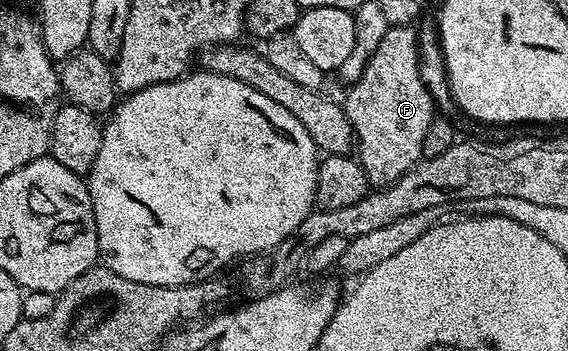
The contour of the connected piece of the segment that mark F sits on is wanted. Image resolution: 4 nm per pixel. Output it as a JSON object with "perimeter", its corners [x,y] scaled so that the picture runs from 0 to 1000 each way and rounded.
{"perimeter":[[[729,71],[685,74],[671,125],[650,160],[641,202],[627,234],[616,236],[611,282],[602,282],[604,316],[625,379],[629,459],[639,476],[648,521],[655,533],[681,533],[724,484],[745,450],[745,402],[755,353],[769,333],[766,288],[755,274],[738,202],[738,100]]]}

